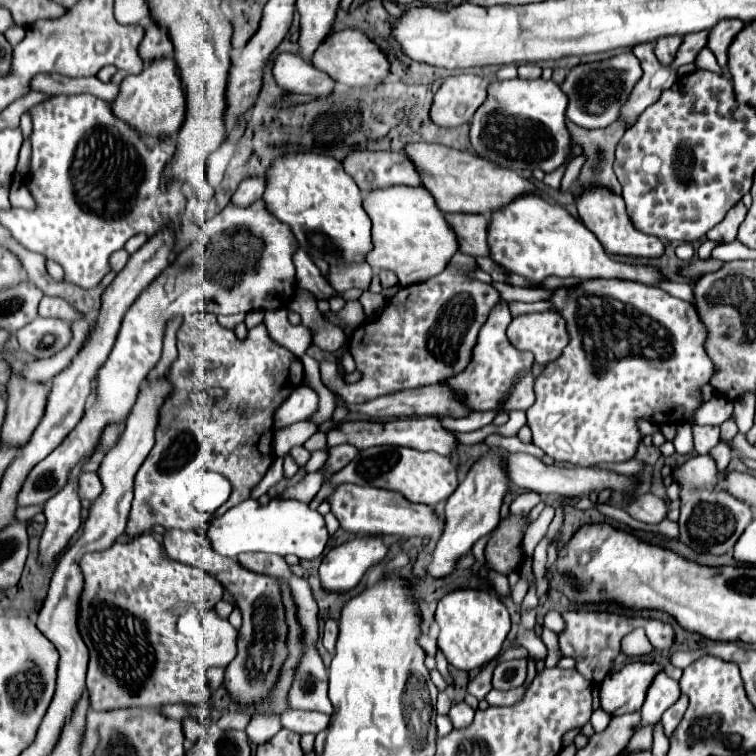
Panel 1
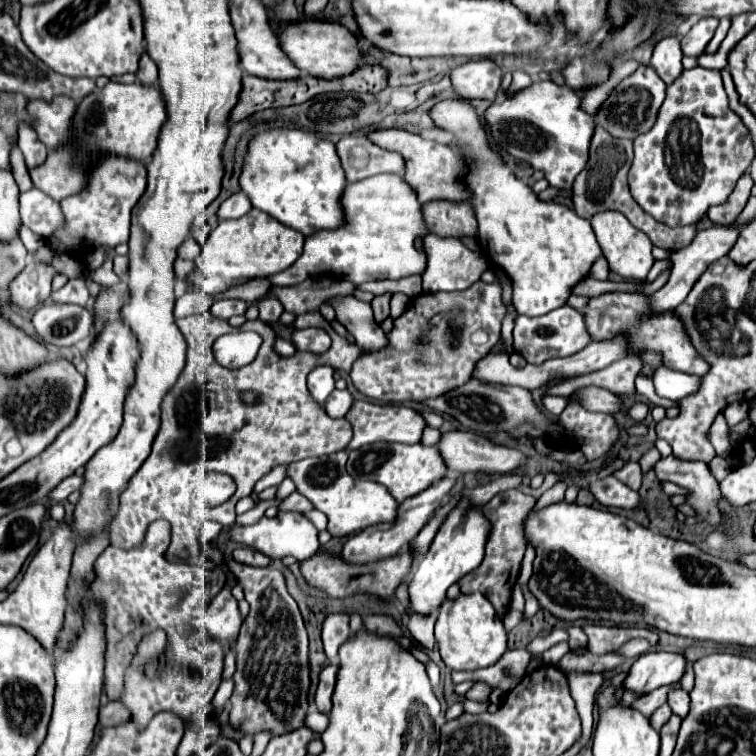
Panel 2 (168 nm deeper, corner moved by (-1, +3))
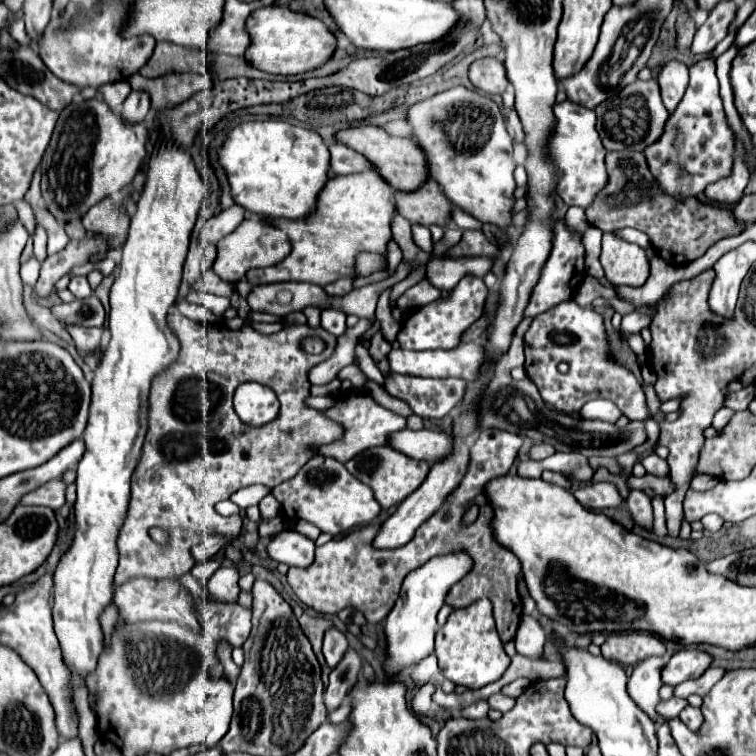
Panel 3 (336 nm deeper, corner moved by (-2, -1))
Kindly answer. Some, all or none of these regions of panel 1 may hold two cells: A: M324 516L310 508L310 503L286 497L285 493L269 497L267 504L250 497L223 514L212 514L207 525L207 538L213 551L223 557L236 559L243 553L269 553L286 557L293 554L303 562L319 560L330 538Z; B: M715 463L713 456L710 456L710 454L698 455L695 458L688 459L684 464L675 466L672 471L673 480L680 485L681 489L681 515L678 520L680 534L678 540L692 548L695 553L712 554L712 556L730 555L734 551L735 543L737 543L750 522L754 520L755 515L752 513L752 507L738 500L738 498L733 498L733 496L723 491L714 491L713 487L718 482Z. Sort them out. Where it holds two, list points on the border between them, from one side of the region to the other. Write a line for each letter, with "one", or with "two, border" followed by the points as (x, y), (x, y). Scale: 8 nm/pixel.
A: one
B: one

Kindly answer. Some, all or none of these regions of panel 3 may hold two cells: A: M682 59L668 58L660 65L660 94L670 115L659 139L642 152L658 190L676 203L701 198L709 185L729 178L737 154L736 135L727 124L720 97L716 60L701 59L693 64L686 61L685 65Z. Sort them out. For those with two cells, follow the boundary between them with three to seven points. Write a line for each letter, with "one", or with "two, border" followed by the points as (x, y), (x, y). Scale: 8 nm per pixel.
A: two, border (689, 63), (687, 85), (680, 101), (671, 112)

